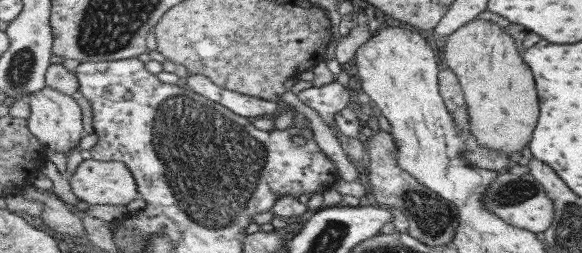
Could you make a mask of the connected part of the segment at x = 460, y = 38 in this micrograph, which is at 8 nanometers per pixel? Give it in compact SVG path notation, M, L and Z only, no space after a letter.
M472 20L442 42L442 45L447 65L456 71L463 85L470 113L470 133L476 136L482 145L494 149L495 152L515 153L529 146L540 116L540 102L536 94L536 78L532 74L532 68L525 62L524 49L521 49L520 54L512 34L508 34L494 20Z

